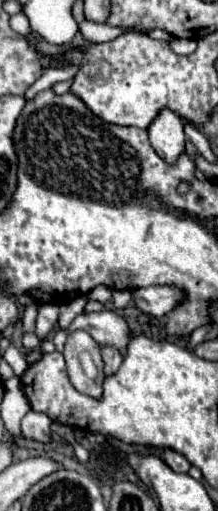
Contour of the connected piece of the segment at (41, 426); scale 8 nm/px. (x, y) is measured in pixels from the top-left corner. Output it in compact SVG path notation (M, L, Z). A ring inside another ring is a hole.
M29 411L21 419L21 431L23 431L23 437L27 437L27 439L47 443L51 439L51 419L45 413Z

